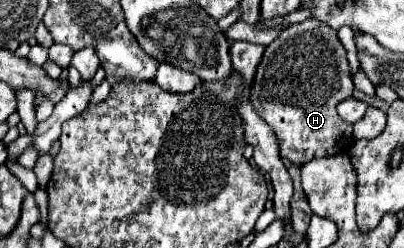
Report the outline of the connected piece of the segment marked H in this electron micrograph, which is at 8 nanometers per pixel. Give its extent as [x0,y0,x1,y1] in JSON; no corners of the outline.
[250,19,354,165]

